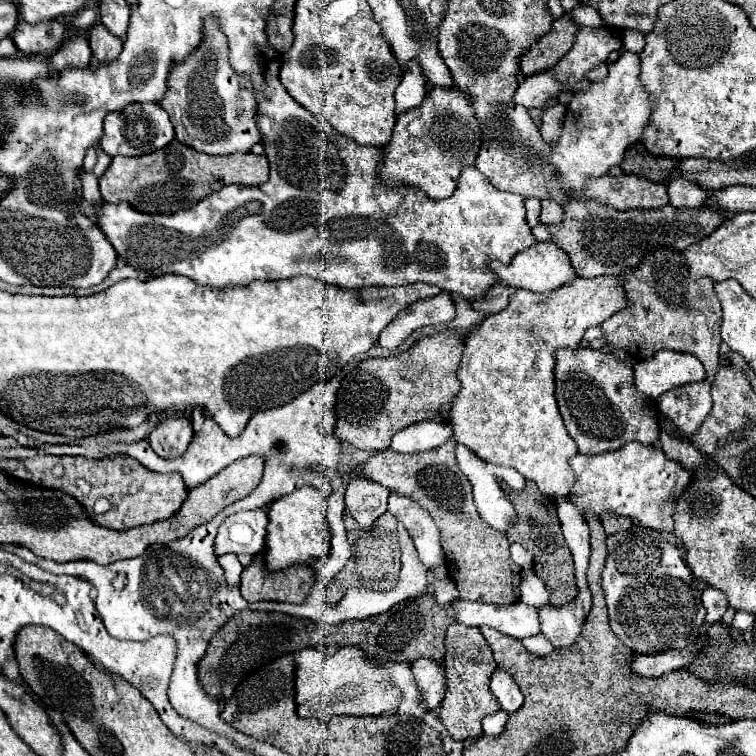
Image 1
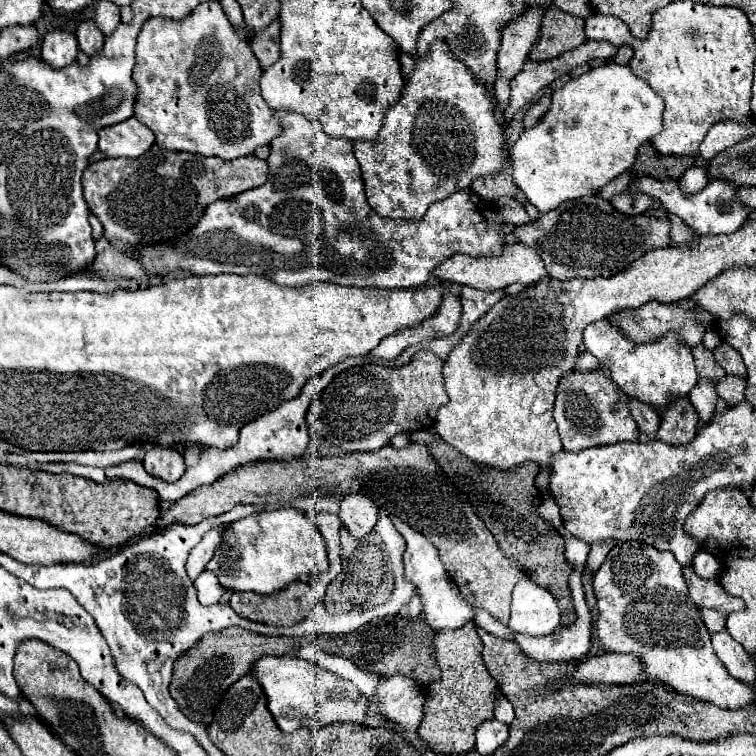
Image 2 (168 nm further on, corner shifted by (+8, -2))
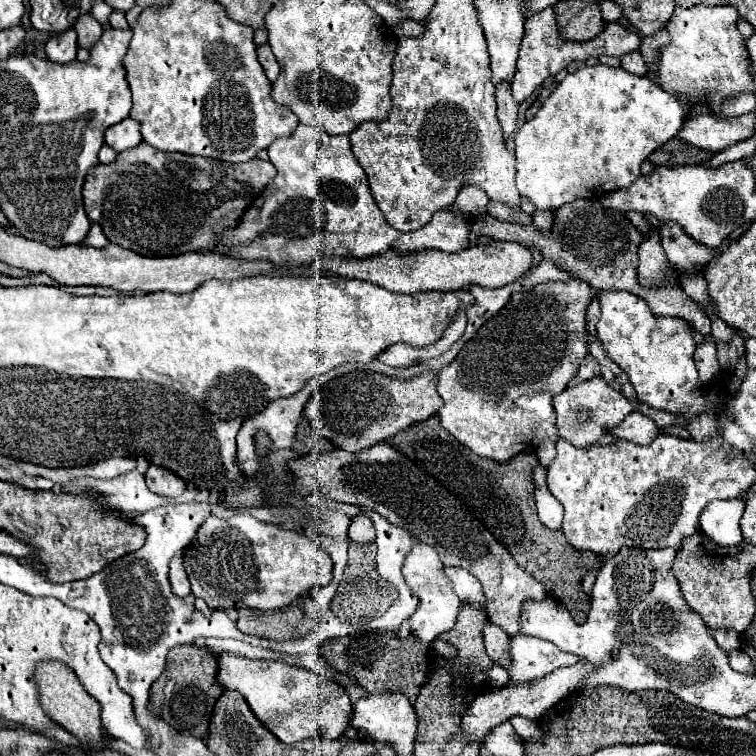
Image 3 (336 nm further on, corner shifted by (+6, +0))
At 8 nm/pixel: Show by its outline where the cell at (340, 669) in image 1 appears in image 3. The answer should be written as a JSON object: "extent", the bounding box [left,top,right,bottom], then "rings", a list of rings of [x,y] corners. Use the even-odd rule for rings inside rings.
{"extent":[218,654,352,744],"rings":[[[218,654],[218,684],[242,694],[258,720],[284,744],[296,744],[306,738],[340,738],[350,726],[352,704],[348,694],[336,682],[300,666],[276,660],[250,660],[240,654]]]}

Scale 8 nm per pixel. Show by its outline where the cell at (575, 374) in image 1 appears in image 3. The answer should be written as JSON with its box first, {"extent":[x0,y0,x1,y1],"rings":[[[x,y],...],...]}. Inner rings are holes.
{"extent":[554,378,687,448],"rings":[[[602,378],[586,380],[578,386],[566,388],[558,396],[554,396],[554,412],[556,412],[556,428],[562,440],[568,440],[570,444],[578,448],[586,448],[596,444],[604,434],[608,434],[618,422],[622,422],[624,416],[630,412],[640,412],[651,417],[659,428],[666,428],[672,425],[684,426],[687,421],[683,416],[674,416],[669,412],[650,408],[647,404],[639,401],[628,400],[620,392],[612,390]]]}

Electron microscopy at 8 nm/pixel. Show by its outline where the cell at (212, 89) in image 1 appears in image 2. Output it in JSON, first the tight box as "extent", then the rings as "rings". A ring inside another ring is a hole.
{"extent":[134,2,282,160],"rings":[[[204,2],[184,20],[150,18],[142,26],[136,46],[134,80],[138,84],[138,96],[134,116],[156,134],[156,144],[162,148],[220,156],[224,160],[248,156],[254,148],[268,144],[282,130],[280,122],[272,116],[272,110],[260,96],[260,74],[262,68],[252,54],[248,40],[240,38],[232,28],[220,2]]]}

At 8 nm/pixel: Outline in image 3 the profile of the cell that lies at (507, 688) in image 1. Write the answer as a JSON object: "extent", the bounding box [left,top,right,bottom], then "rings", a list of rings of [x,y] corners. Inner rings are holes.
{"extent":[510,718,544,740],"rings":[[[510,718],[510,722],[514,724],[514,730],[524,738],[524,740],[542,740],[544,738],[544,732],[540,730],[540,726],[532,720],[526,720],[526,718]]]}

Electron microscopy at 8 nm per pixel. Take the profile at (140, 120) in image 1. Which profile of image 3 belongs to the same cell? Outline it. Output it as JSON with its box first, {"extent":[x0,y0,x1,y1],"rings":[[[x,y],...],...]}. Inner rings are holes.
{"extent":[106,118,142,152],"rings":[[[132,118],[122,120],[120,124],[114,124],[106,130],[106,144],[110,148],[114,148],[116,152],[134,148],[142,142],[142,134],[140,134],[140,124]]]}

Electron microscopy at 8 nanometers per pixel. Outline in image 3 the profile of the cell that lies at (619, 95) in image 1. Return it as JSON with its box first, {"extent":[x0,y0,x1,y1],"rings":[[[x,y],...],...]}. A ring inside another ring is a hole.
{"extent":[516,66,684,210],"rings":[[[584,66],[568,74],[558,88],[544,100],[534,118],[516,134],[516,188],[520,196],[534,202],[540,210],[556,210],[578,198],[598,198],[606,192],[628,188],[642,176],[642,162],[662,144],[672,140],[684,124],[682,104],[664,92],[650,78],[640,78],[622,68]]]}

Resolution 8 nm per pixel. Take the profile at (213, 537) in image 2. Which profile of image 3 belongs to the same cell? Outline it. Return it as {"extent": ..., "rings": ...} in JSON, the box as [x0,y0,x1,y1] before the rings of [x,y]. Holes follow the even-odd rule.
{"extent":[170,556,190,598],"rings":[[[174,556],[170,560],[170,586],[176,592],[176,596],[182,596],[182,598],[190,596],[190,582],[188,582],[188,576],[182,568],[180,556]]]}

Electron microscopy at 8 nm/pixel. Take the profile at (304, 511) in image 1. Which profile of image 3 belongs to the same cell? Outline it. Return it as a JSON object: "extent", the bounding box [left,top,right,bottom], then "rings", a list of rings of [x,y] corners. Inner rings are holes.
{"extent":[182,512,332,610],"rings":[[[238,512],[228,520],[210,516],[210,520],[206,520],[202,528],[198,528],[196,538],[192,540],[188,550],[184,548],[182,558],[192,594],[196,598],[202,598],[212,610],[280,610],[292,604],[298,596],[310,592],[310,588],[326,586],[332,580],[332,560],[312,538],[308,538],[304,532],[260,522],[248,512]]]}

